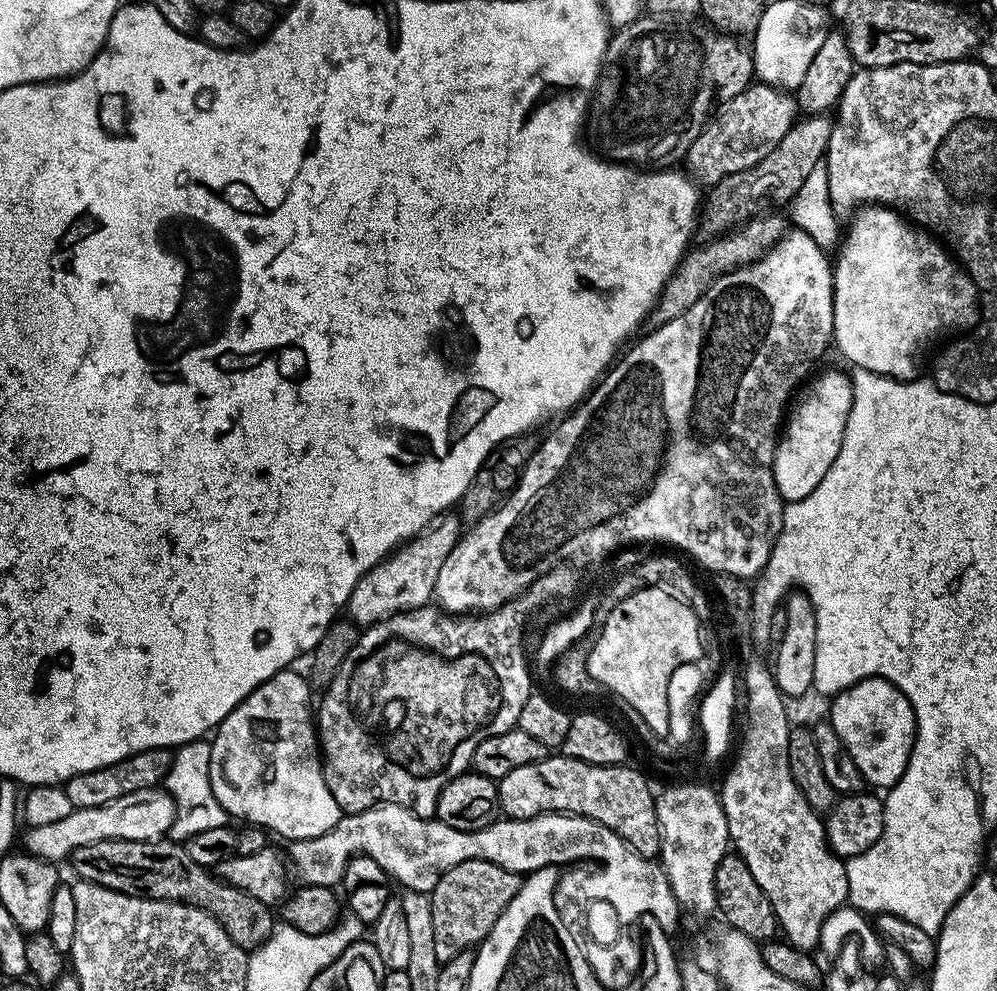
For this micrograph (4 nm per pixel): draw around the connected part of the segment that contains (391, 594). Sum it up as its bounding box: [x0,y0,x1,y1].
[346,518,462,626]

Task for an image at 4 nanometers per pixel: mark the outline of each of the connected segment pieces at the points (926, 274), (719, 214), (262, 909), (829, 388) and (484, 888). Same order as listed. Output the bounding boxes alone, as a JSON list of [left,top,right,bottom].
[[832,206,978,380],[698,115,834,238],[70,838,274,950],[772,372,852,502],[430,860,522,964]]

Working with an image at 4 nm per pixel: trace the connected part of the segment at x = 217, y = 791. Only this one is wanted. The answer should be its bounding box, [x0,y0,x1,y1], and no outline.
[210,671,342,838]

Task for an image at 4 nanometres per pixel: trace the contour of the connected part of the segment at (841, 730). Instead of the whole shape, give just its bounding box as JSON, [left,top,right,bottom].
[830,676,916,790]

